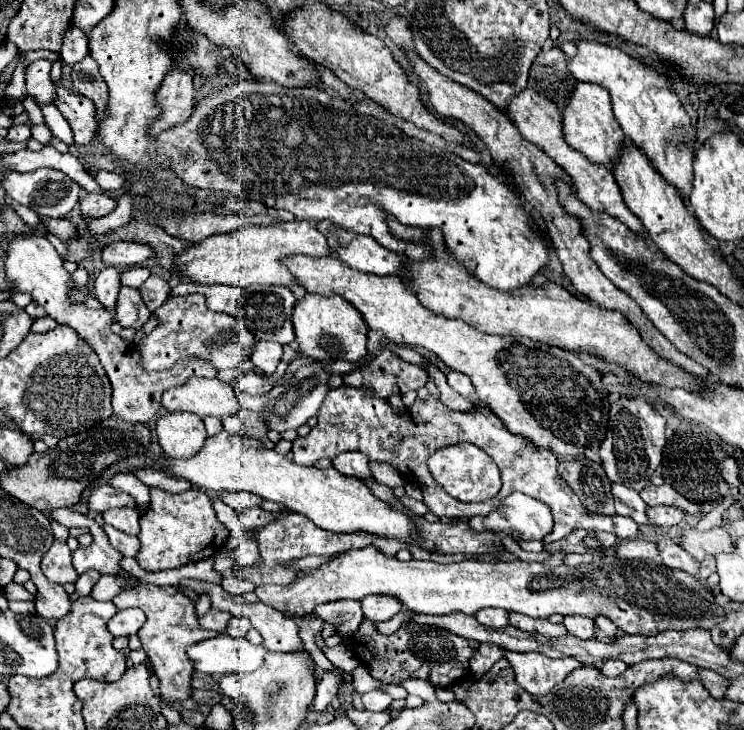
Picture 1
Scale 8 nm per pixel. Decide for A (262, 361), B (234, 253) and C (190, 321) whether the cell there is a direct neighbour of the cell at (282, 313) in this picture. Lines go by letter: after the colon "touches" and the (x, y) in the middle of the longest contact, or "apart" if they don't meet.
A: touches (269, 341)
B: touches (232, 285)
C: touches (217, 311)

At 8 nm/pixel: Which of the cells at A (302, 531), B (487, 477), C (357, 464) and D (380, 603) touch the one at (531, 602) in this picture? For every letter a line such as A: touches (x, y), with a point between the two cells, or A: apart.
A: touches (277, 583)
B: apart
C: apart
D: touches (387, 595)

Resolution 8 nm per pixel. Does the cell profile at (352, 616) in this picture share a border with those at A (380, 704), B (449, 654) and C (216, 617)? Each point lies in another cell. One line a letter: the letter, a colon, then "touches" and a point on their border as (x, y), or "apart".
A: apart
B: touches (357, 630)
C: apart

